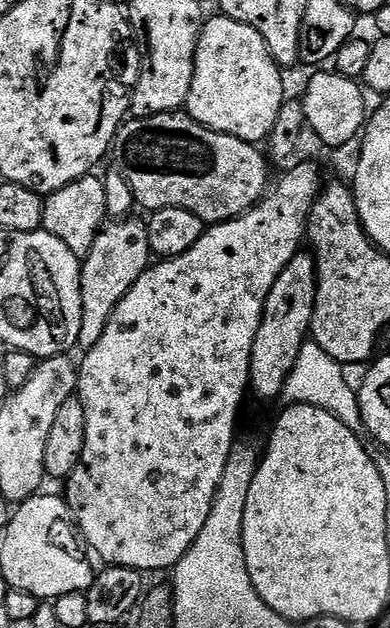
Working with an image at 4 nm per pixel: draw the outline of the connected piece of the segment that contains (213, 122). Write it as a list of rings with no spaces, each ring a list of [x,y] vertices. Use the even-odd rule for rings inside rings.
[[[216,16],[204,23],[197,41],[195,52],[195,72],[191,80],[191,92],[187,103],[187,113],[199,124],[220,134],[230,134],[244,142],[261,144],[268,139],[275,120],[279,120],[281,106],[287,101],[285,82],[281,79],[282,67],[271,56],[263,36],[247,24],[234,18]]]

